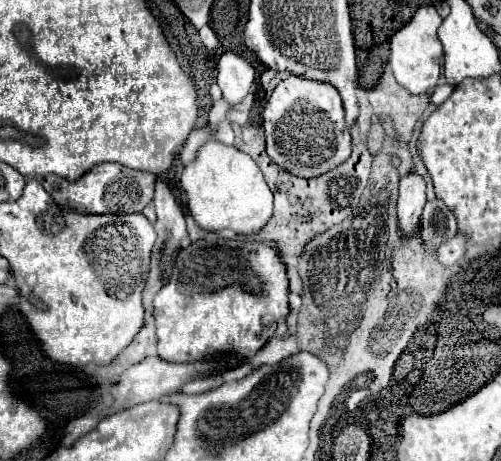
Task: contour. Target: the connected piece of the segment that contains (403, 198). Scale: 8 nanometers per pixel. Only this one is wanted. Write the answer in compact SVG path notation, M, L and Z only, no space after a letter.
M410 172L400 178L400 194L398 194L398 230L402 238L412 238L418 224L420 214L426 204L426 184L424 180Z

